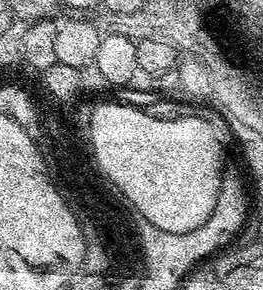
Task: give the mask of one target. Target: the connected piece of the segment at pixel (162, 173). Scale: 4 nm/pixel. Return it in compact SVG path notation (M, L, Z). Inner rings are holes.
M108 101L92 109L89 123L92 150L100 153L100 172L151 225L162 231L181 233L194 231L194 227L202 227L202 223L210 219L210 211L214 211L218 199L220 179L226 169L220 141L210 122L200 117L151 117L132 105L115 105Z

